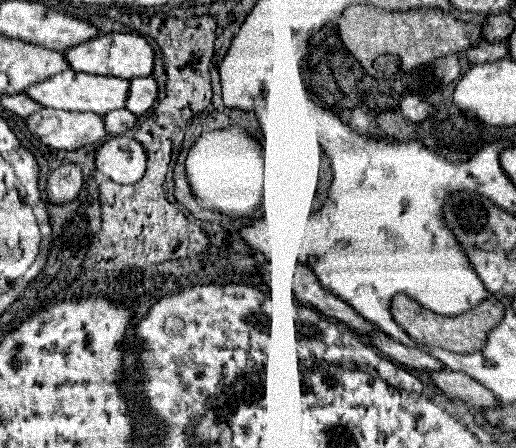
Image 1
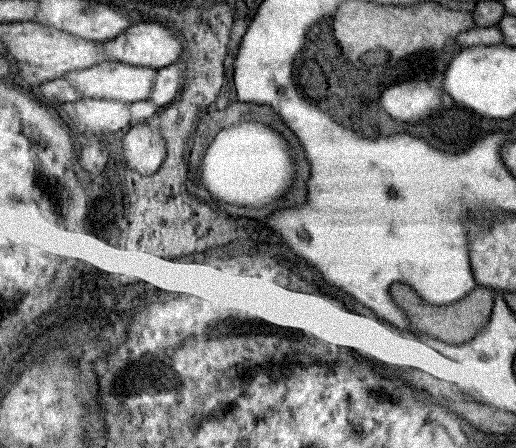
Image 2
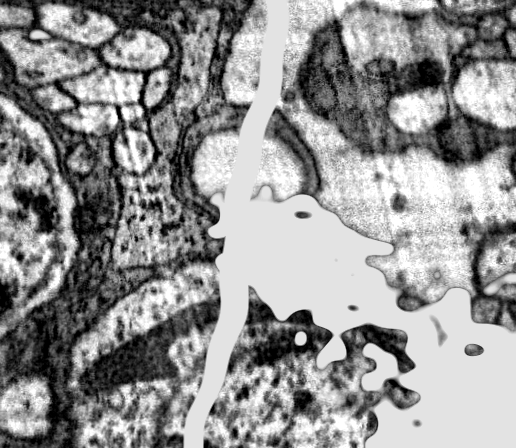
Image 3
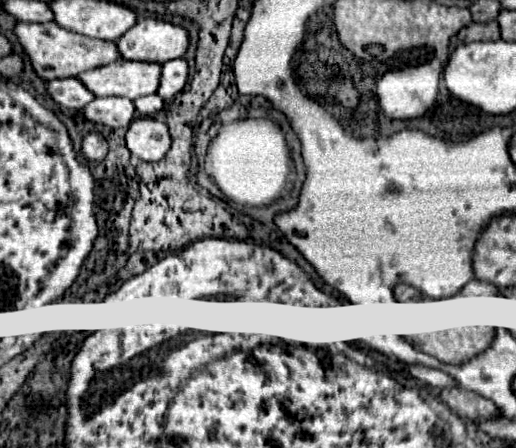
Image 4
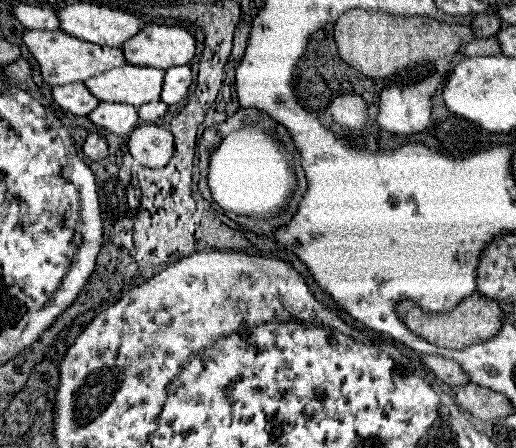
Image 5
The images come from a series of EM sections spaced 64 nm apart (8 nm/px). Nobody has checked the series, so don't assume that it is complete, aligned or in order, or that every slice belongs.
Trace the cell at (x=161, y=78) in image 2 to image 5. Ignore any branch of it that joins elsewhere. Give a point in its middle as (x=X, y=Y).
(x=177, y=81)

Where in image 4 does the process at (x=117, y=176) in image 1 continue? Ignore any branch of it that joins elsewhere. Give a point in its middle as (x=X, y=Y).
(x=147, y=139)

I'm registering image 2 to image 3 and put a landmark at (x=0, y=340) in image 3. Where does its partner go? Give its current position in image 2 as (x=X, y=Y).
(x=10, y=347)

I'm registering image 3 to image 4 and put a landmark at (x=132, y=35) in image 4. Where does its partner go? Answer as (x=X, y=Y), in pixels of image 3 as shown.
(x=121, y=41)

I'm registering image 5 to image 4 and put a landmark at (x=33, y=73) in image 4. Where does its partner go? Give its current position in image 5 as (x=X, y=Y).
(x=33, y=80)

